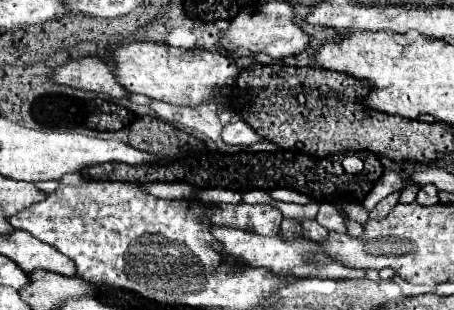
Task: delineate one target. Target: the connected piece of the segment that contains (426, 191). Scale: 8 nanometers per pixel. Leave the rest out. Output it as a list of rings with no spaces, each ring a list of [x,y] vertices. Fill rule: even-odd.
[[[428,184],[428,186],[422,186],[420,192],[418,192],[418,198],[416,198],[418,204],[424,204],[424,206],[432,206],[438,200],[438,188],[434,184]]]

